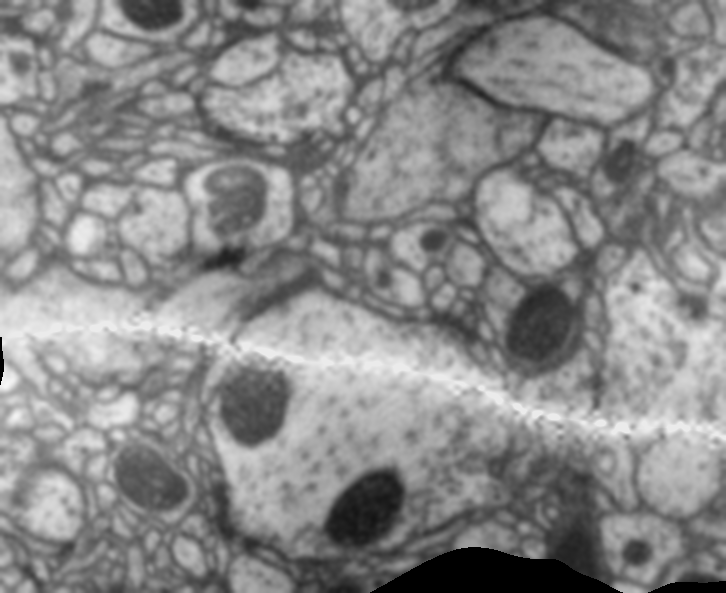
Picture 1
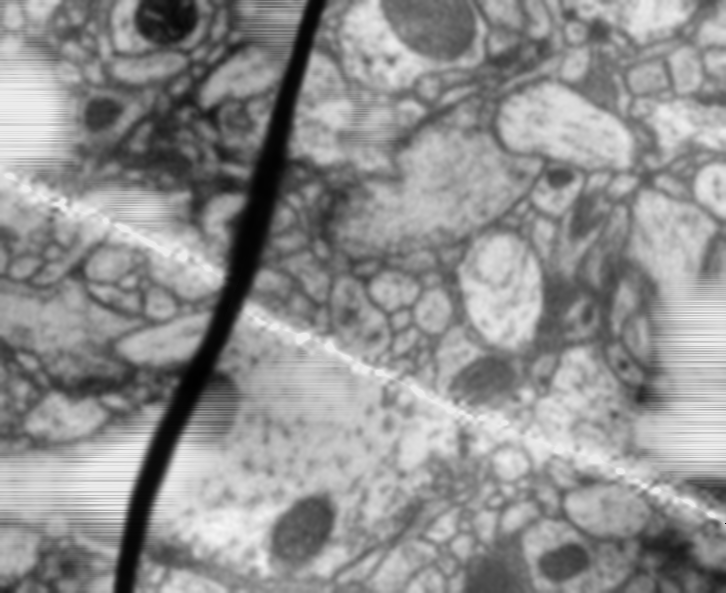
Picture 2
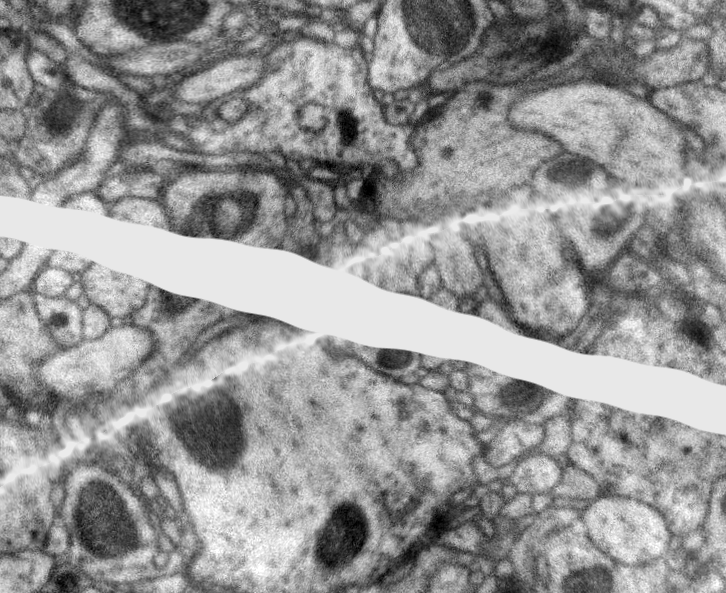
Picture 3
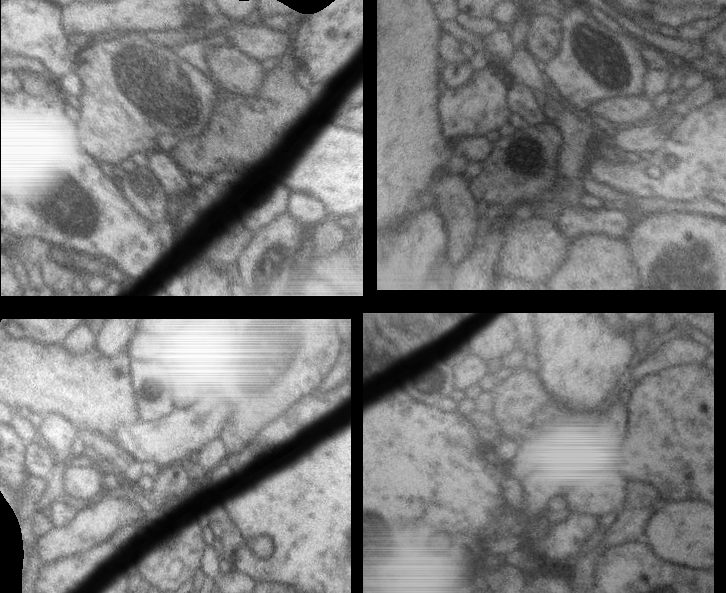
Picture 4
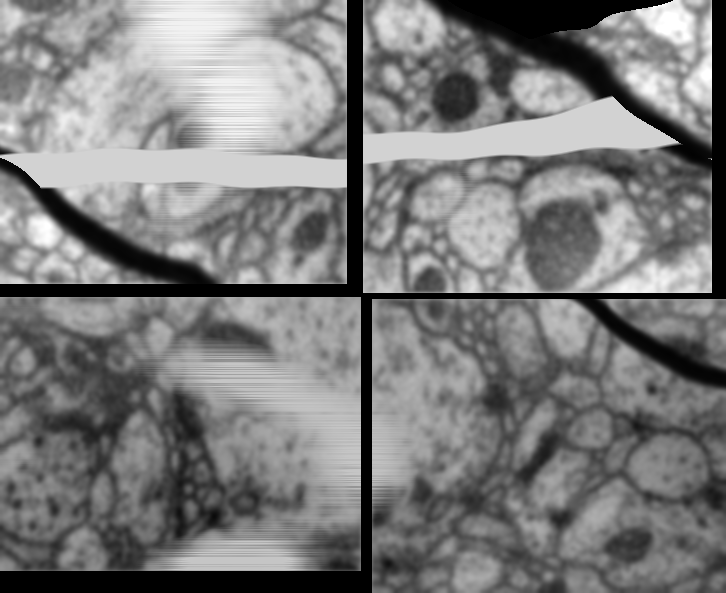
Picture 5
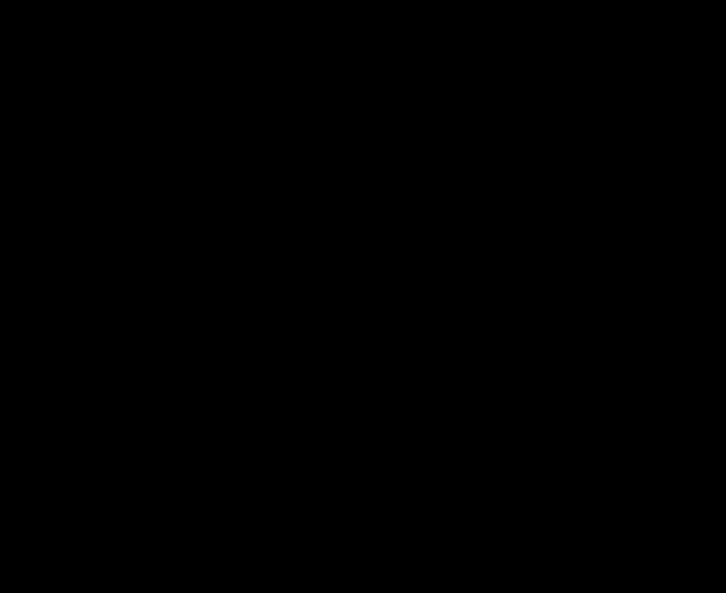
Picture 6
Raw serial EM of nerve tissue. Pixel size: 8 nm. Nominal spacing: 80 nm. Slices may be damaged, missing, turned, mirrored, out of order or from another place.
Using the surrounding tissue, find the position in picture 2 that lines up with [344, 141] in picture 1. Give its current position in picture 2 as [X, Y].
[321, 163]

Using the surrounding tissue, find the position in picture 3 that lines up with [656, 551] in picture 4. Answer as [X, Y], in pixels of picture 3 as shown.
[592, 541]

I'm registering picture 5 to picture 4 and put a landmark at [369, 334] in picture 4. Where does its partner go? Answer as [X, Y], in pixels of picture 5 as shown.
[681, 231]

